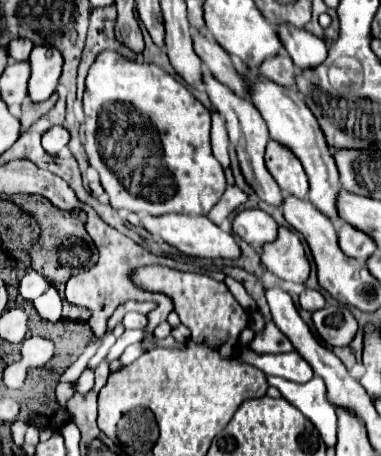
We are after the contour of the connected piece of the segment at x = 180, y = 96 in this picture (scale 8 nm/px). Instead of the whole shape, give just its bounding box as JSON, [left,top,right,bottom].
[84,50,226,216]

